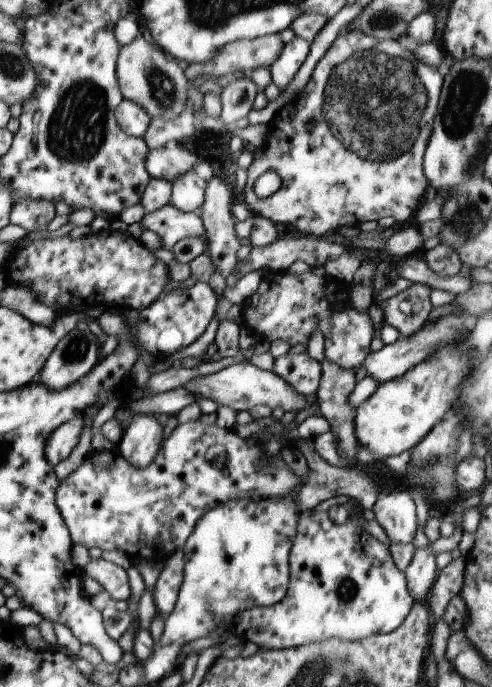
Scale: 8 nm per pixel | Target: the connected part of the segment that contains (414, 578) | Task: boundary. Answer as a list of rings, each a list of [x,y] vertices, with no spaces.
[[[430,544],[425,548],[416,549],[412,560],[404,570],[409,595],[415,603],[427,602],[429,592],[436,580],[436,556]]]

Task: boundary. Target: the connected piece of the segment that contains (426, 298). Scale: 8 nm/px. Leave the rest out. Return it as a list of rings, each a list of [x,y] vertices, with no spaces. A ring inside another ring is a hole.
[[[414,283],[392,298],[380,303],[386,324],[394,326],[400,337],[412,336],[428,320],[433,306],[430,303],[432,288],[422,283]]]

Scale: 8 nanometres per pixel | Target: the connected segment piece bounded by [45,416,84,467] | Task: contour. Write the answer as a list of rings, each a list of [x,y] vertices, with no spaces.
[[[80,416],[74,417],[56,428],[46,441],[45,459],[54,467],[68,458],[70,452],[78,444],[82,430],[84,430],[84,419]]]

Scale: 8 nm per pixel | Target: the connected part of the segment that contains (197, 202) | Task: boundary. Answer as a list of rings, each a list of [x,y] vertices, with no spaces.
[[[194,169],[180,175],[172,183],[171,201],[176,208],[185,213],[199,213],[205,199],[207,182]]]

